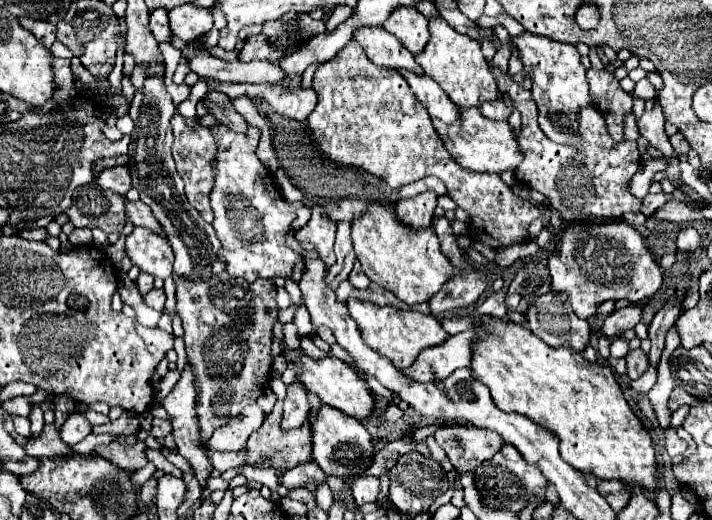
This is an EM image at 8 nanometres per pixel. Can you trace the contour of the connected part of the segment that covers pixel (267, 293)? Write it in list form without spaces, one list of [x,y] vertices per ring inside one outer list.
[[[226,270],[210,278],[210,282],[188,282],[180,274],[172,272],[176,284],[176,312],[182,320],[184,342],[188,352],[188,362],[194,372],[196,384],[196,410],[200,420],[200,436],[208,440],[212,432],[220,426],[216,414],[240,414],[248,404],[254,404],[268,382],[268,372],[272,368],[270,348],[272,348],[272,326],[276,324],[276,286],[274,282],[244,282],[244,278],[232,278]]]

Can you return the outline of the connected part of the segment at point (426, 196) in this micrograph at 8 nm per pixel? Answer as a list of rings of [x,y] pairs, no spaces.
[[[426,190],[410,198],[400,198],[396,202],[396,214],[410,228],[428,228],[434,216],[436,202],[438,194],[434,190]]]

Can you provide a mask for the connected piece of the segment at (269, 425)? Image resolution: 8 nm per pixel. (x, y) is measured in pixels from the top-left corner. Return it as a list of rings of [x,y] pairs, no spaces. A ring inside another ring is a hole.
[[[278,402],[274,412],[270,416],[266,416],[264,424],[248,438],[246,450],[248,450],[248,464],[256,464],[262,462],[260,468],[276,468],[278,474],[286,472],[288,468],[294,468],[300,462],[310,462],[310,454],[312,454],[312,442],[310,442],[310,420],[306,420],[300,430],[282,430],[280,426],[280,414],[282,414],[282,404]]]

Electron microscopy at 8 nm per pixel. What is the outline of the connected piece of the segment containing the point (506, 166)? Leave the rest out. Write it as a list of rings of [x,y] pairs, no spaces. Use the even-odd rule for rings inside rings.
[[[478,108],[462,110],[458,124],[444,124],[444,122],[440,122],[436,118],[432,118],[432,124],[434,124],[438,136],[442,138],[446,150],[452,154],[452,158],[460,166],[470,168],[474,172],[500,174],[504,170],[514,170],[522,160],[522,154],[518,150],[518,140],[514,136],[512,128],[508,126],[508,122],[488,120],[488,118],[484,118],[480,114]]]

